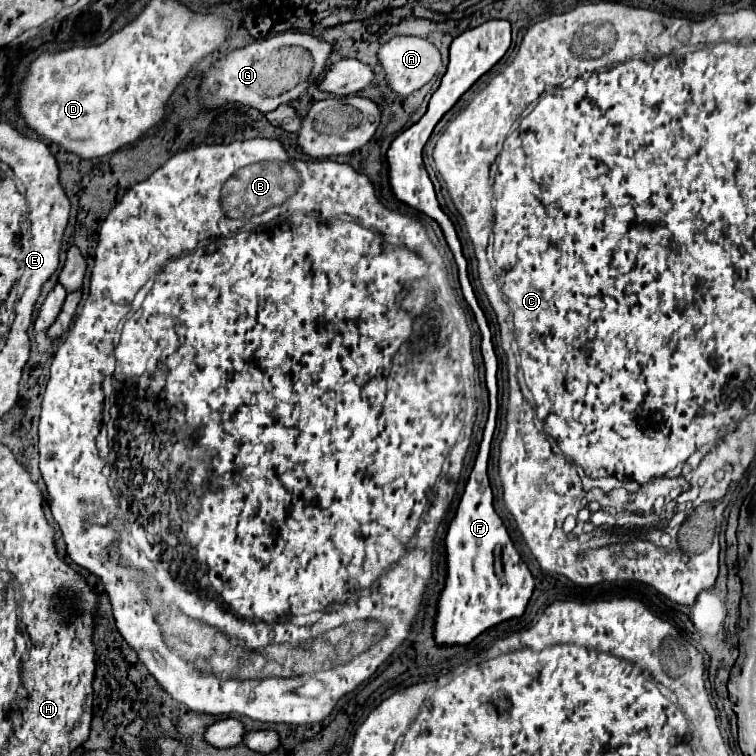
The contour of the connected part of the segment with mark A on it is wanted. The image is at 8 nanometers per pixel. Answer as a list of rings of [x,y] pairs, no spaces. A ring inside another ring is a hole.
[[[392,37],[388,43],[384,43],[378,49],[378,63],[384,67],[386,71],[386,85],[398,95],[398,97],[406,97],[412,91],[420,89],[422,85],[426,85],[440,67],[440,53],[438,49],[422,39],[422,37]]]

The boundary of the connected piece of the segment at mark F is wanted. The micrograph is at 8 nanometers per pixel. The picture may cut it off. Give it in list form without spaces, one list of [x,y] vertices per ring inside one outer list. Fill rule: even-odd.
[[[460,283],[460,285],[462,285],[464,299],[470,305],[480,330],[480,348],[484,367],[486,367],[489,412],[486,427],[484,427],[484,435],[482,435],[482,441],[480,441],[480,447],[478,447],[474,469],[468,477],[464,495],[458,503],[456,515],[450,521],[448,531],[446,531],[446,539],[444,539],[444,545],[446,545],[446,581],[444,581],[444,589],[438,597],[438,613],[434,617],[434,631],[432,631],[434,641],[436,641],[438,647],[466,645],[486,629],[490,629],[490,627],[494,627],[502,621],[522,617],[522,613],[526,611],[526,605],[532,597],[532,591],[534,591],[534,577],[532,577],[530,569],[526,567],[526,563],[522,561],[520,553],[516,551],[502,519],[498,517],[498,513],[494,511],[494,505],[492,505],[494,497],[492,497],[492,489],[490,489],[490,483],[488,483],[486,467],[488,467],[490,441],[492,441],[492,435],[494,435],[494,429],[496,429],[496,419],[498,419],[498,357],[496,357],[496,351],[494,350],[490,325],[486,321],[484,311],[478,305],[472,283]],[[496,547],[500,547],[500,571],[496,569],[496,563],[498,563]]]

